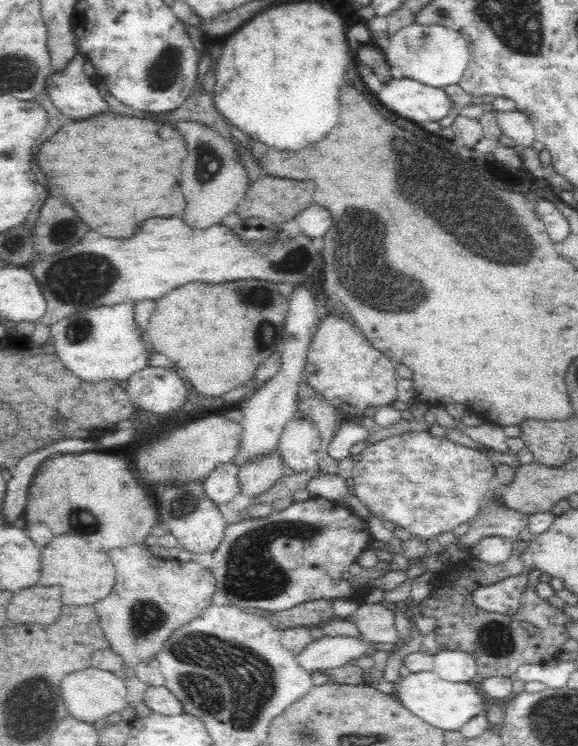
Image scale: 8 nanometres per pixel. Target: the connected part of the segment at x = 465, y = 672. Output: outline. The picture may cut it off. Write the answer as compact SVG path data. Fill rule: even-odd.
M439 650L433 656L434 672L448 682L477 682L478 669L474 657L466 652Z

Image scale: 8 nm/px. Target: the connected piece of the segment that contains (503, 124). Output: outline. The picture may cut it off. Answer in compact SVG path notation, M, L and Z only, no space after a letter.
M518 109L513 111L496 110L497 123L504 136L515 140L517 145L531 147L536 140L535 130L529 118Z

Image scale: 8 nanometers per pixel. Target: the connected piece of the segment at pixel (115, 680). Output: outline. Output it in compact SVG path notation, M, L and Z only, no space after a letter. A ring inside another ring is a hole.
M88 666L82 672L72 672L70 676L64 676L62 680L62 698L68 708L68 712L76 720L93 724L100 718L112 719L115 712L120 712L127 706L127 686L124 680L114 675L113 672L100 670Z

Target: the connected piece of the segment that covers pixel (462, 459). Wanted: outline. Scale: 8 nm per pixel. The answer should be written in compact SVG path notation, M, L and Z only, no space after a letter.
M424 429L407 431L370 444L359 456L360 459L354 462L352 470L355 496L381 521L394 522L396 526L405 528L420 543L429 538L435 539L444 532L450 532L462 522L474 521L484 503L493 496L496 464L492 463L486 454L456 444L445 437L431 436Z

